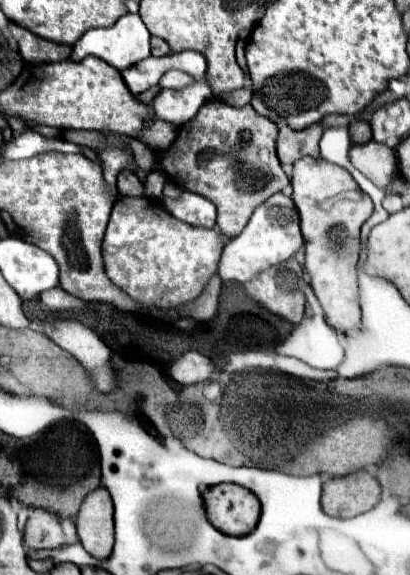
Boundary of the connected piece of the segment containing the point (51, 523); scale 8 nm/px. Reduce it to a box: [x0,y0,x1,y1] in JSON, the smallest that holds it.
[26,508,78,550]

